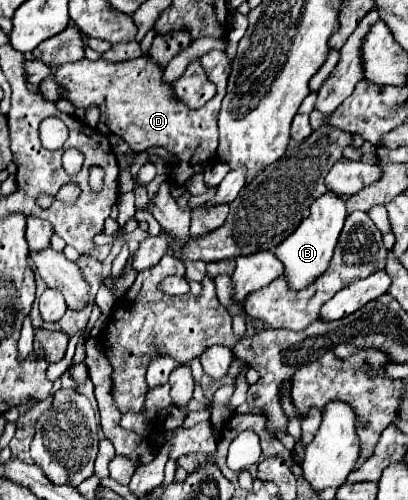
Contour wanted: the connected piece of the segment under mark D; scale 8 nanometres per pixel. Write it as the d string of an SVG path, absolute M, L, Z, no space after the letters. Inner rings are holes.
M209 50L199 60L209 80L217 86L217 94L197 110L177 100L177 96L173 94L173 84L163 80L163 68L155 64L149 56L119 64L105 60L91 62L87 58L73 64L61 64L57 72L53 72L39 84L39 90L51 102L61 96L69 98L75 108L87 108L91 104L97 104L101 108L101 120L107 122L109 130L123 138L133 152L143 152L151 146L163 146L169 154L177 158L169 174L171 184L185 186L193 174L199 174L209 166L209 160L217 158L217 114L225 96L225 86L231 70L231 60L221 50ZM59 86L65 86L65 90L61 90Z

